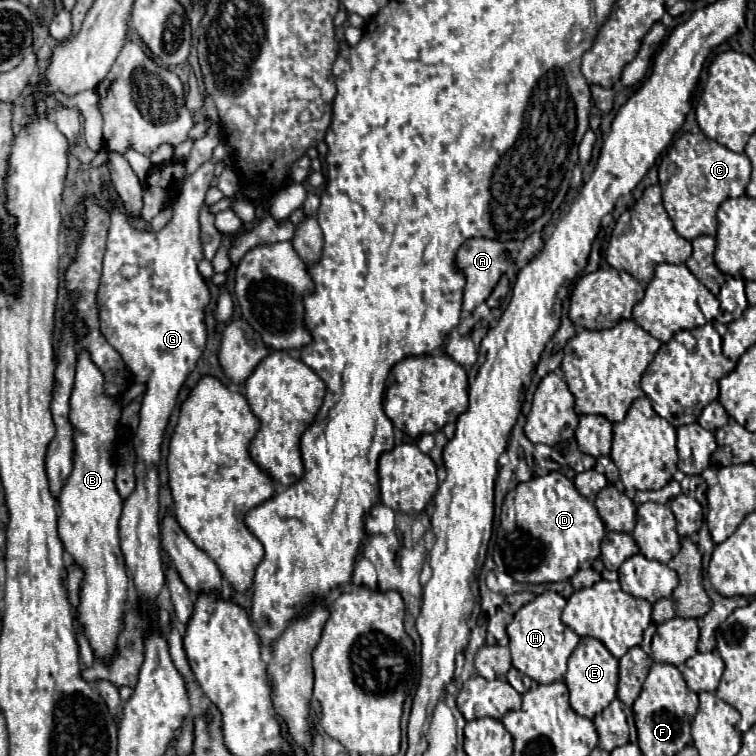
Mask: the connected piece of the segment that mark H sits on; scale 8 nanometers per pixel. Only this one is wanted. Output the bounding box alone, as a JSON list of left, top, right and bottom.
[508,590,580,684]

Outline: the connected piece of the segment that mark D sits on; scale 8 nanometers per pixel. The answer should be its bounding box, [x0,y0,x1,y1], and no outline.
[494,472,606,584]

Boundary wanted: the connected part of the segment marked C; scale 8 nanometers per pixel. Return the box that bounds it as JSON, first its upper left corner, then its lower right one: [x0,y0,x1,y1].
[658,132,750,240]

